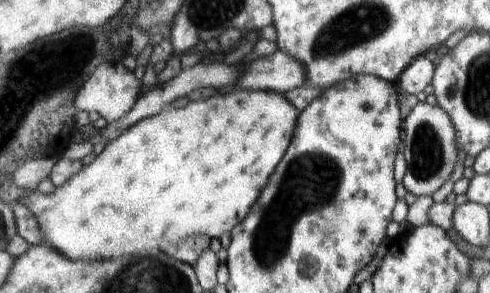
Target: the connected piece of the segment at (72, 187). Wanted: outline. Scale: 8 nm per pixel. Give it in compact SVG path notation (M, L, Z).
M239 87L230 88L227 91L231 91L231 93L215 95L215 97L201 99L201 101L197 101L197 98L192 101L184 100L183 103L177 103L170 108L163 109L151 118L138 121L127 131L121 133L119 137L107 142L103 152L96 155L92 163L84 166L79 173L75 173L61 187L55 187L52 194L44 194L36 190L27 193L26 198L19 199L18 202L23 203L37 217L37 223L41 227L45 243L51 244L55 251L58 251L61 255L66 255L67 259L75 260L75 263L77 263L77 261L122 258L126 255L141 252L146 248L158 248L162 241L175 243L175 241L181 241L186 237L193 237L193 235L207 235L209 238L218 238L225 231L231 231L233 227L239 225L247 217L247 213L251 211L251 207L257 201L261 189L267 185L269 175L277 167L277 163L283 157L285 149L289 147L293 139L298 111L283 97L283 94L272 91L249 91Z

